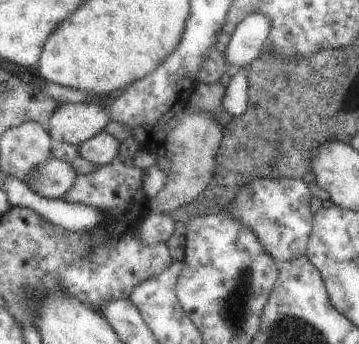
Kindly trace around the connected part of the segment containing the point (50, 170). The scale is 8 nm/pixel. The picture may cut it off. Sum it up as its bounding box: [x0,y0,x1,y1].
[28,158,77,199]

